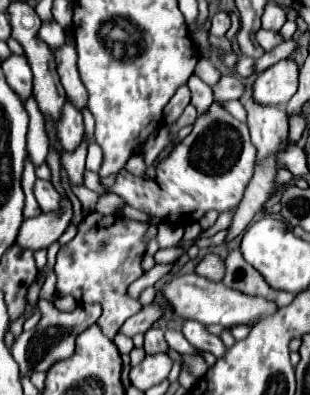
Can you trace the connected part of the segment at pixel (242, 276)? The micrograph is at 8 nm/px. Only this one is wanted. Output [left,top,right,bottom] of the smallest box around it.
[222,248,294,306]

